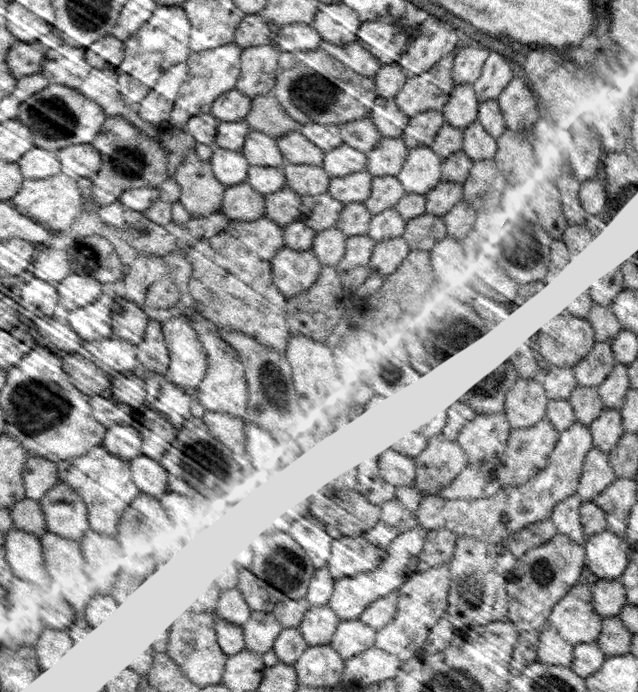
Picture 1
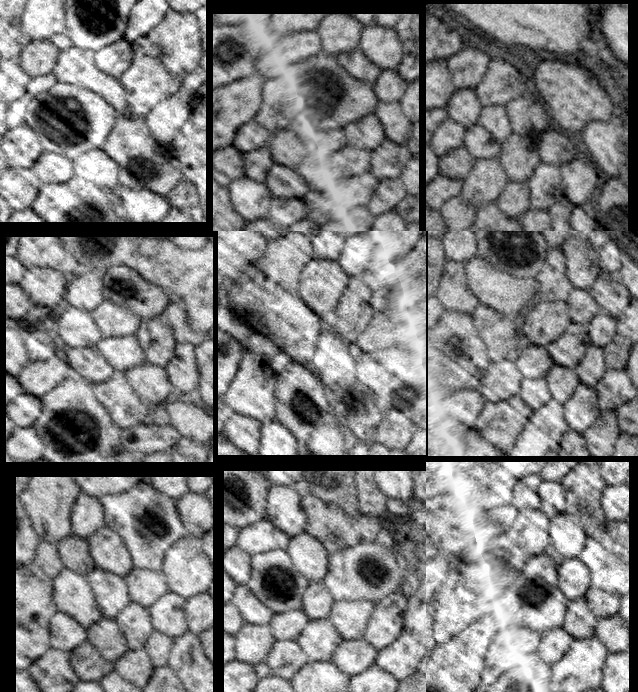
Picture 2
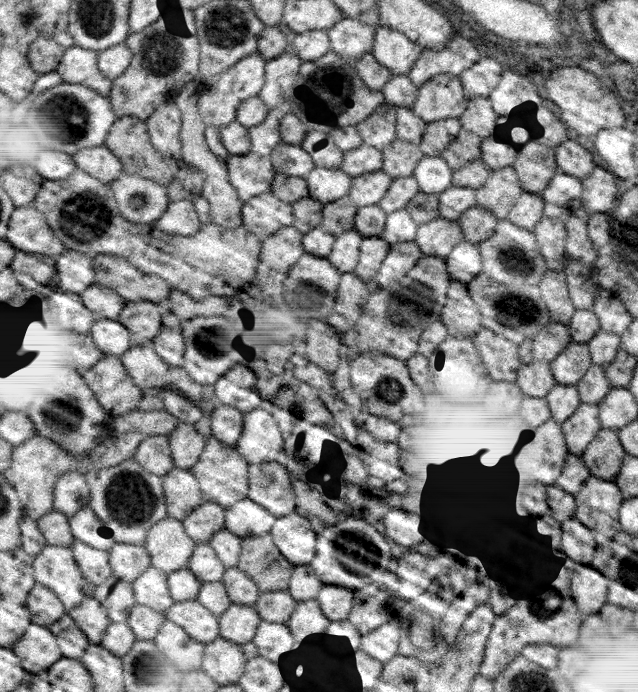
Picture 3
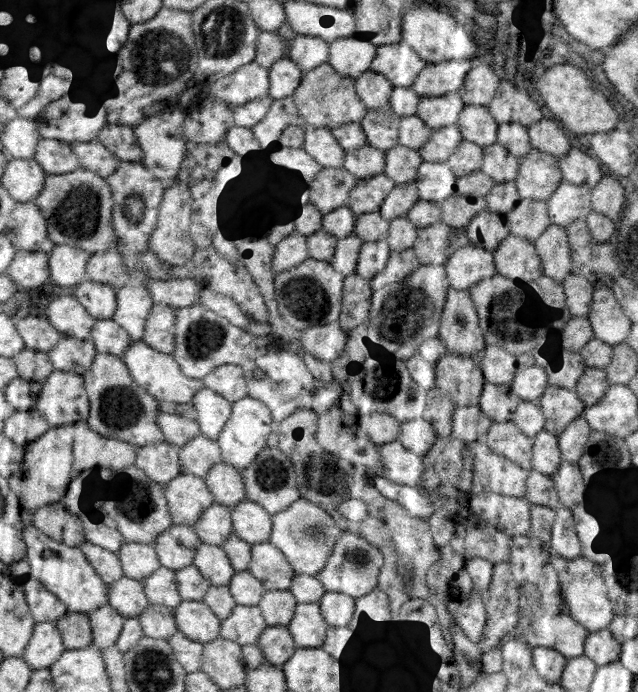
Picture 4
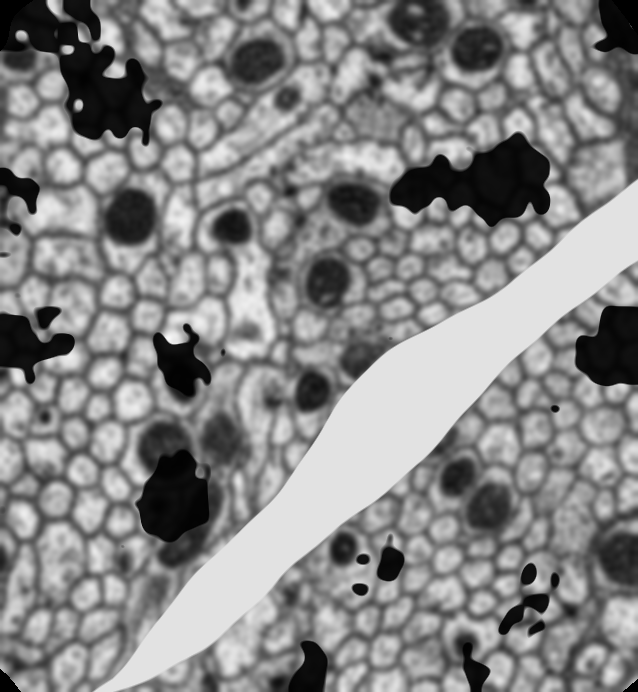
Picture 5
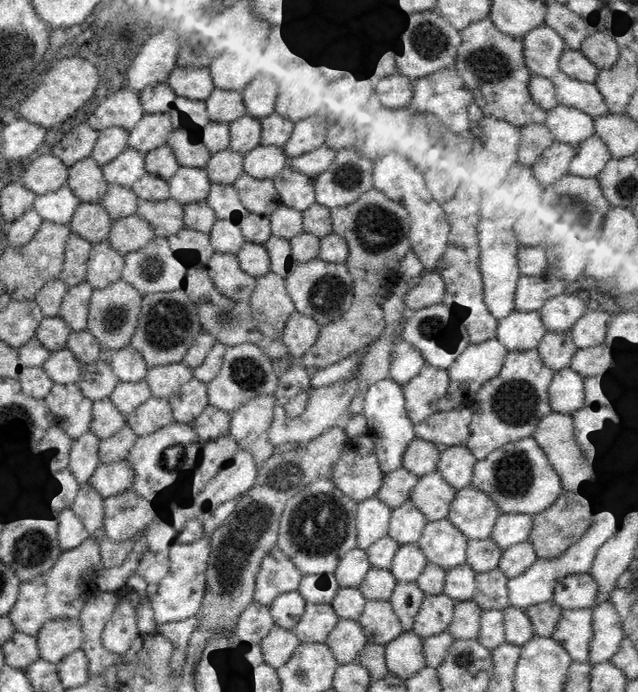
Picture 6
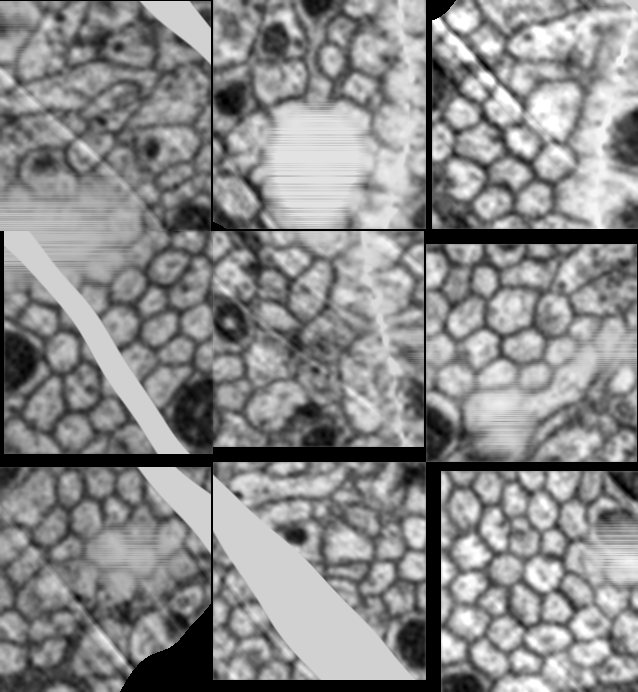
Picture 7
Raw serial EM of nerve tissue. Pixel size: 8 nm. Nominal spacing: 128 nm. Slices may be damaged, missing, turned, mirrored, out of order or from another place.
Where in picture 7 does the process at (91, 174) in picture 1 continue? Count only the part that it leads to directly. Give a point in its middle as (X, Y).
(228, 367)

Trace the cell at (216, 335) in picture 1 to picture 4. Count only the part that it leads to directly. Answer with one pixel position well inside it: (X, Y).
(230, 381)

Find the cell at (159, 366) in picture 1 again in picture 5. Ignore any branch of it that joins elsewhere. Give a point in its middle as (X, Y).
(216, 191)

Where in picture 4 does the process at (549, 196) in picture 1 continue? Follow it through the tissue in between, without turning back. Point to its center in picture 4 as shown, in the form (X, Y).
(553, 247)

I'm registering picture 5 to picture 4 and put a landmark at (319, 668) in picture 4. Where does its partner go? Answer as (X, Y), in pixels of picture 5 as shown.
(68, 548)

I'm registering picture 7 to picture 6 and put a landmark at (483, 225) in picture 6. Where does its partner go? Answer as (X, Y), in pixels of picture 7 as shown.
(305, 336)

